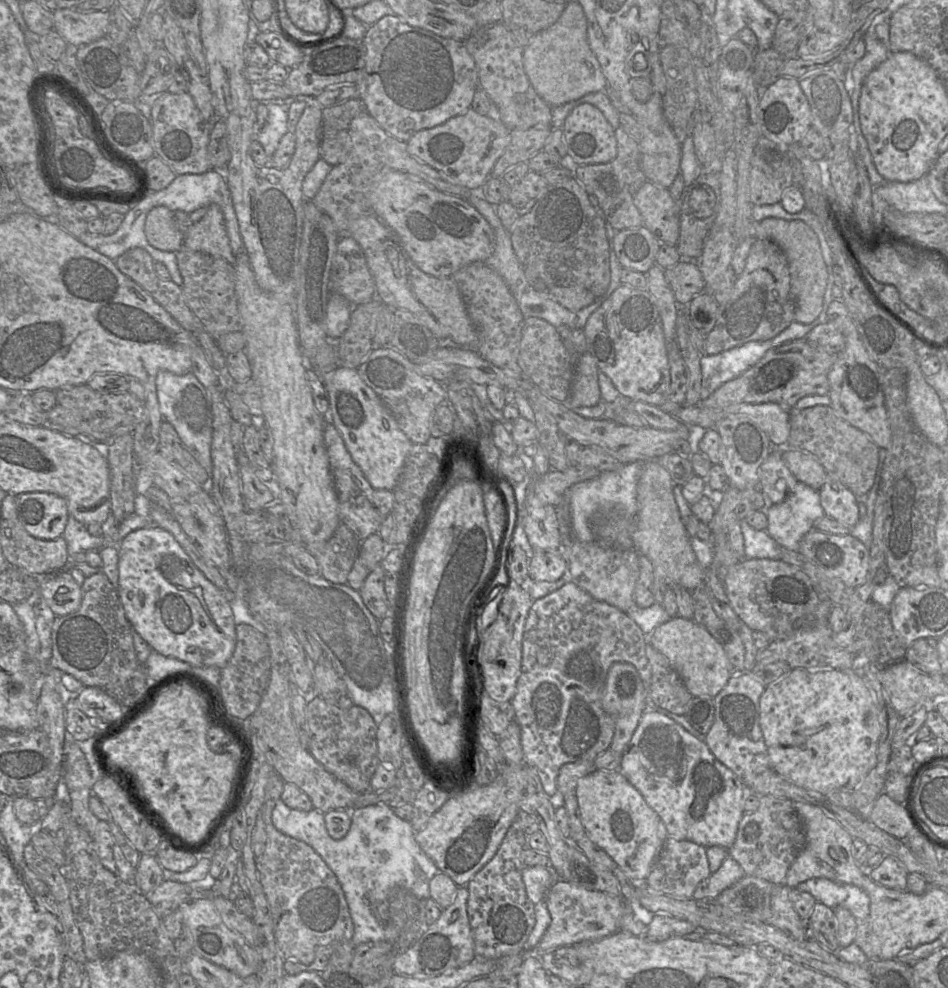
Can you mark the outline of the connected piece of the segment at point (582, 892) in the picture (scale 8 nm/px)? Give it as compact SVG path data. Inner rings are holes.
M556 879L549 888L545 904L550 914L550 924L536 948L539 952L547 952L562 946L573 946L582 942L595 941L610 936L620 927L620 919L625 912L630 912L627 902L621 897L613 897L603 892L587 890L563 879Z

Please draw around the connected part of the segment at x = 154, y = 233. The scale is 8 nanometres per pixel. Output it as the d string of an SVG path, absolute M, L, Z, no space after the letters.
M155 206L147 214L145 235L154 248L178 252L183 247L185 232L192 224L189 213L172 211L166 206Z

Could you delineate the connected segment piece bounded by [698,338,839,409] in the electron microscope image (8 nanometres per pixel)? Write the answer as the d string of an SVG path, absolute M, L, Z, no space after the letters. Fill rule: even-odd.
M806 338L793 340L771 348L740 376L722 384L698 406L724 408L734 404L776 403L783 408L796 408L798 400L810 395L828 395L828 373L839 354L819 350Z

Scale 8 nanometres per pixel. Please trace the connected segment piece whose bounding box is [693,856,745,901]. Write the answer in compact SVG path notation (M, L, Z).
M728 856L716 872L711 873L698 885L693 898L702 901L715 901L723 891L733 886L744 876L745 873L741 866Z

